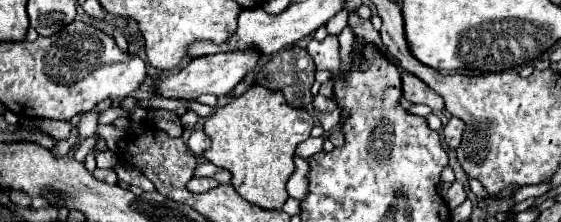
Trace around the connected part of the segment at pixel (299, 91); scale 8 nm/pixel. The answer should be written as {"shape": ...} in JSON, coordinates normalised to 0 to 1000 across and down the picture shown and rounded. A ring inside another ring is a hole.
{"shape":[[[520,207],[492,243],[456,333],[456,360],[485,405],[503,405],[510,459],[528,486],[545,486],[556,459],[553,396],[560,378],[560,270],[545,216]]]}

